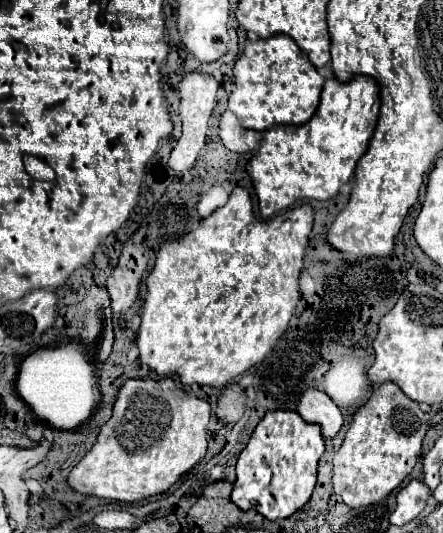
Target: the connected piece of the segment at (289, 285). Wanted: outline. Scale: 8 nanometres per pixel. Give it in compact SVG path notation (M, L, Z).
M234 188L234 192L230 194L226 206L218 208L216 212L212 212L208 218L204 218L200 222L200 226L174 240L174 242L166 242L160 246L158 254L156 254L156 264L150 270L148 278L146 278L146 298L144 298L144 308L140 314L140 328L136 332L136 346L140 350L140 362L146 364L150 370L154 370L158 376L174 376L178 374L178 380L184 386L224 386L228 384L232 378L240 376L242 372L246 372L248 368L252 368L254 364L262 362L264 356L276 346L276 342L280 340L280 336L286 332L288 322L292 318L292 312L300 300L300 292L298 292L298 278L300 278L300 270L302 270L302 260L304 260L304 250L308 246L308 236L312 230L312 206L309 203L295 206L279 215L272 220L260 220L254 216L252 212L252 200L248 196L248 192L244 188Z

